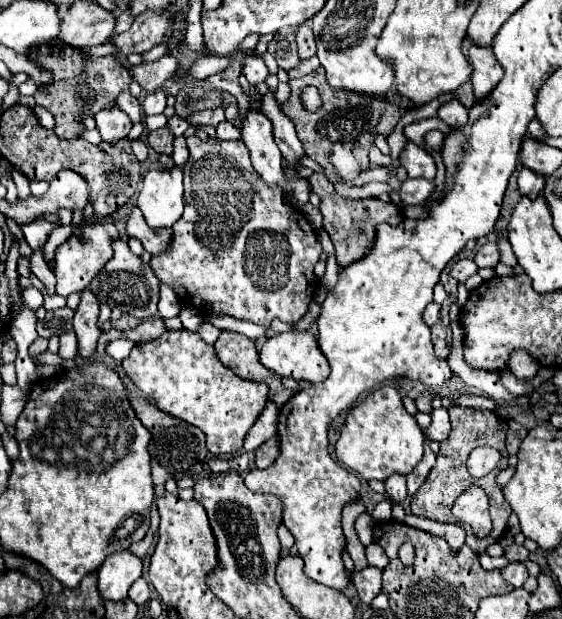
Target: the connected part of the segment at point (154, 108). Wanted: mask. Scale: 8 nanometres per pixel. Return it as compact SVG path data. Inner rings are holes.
M155 91L155 93L147 93L145 101L143 101L143 113L145 115L157 115L157 113L163 113L167 105L167 93L165 91Z

